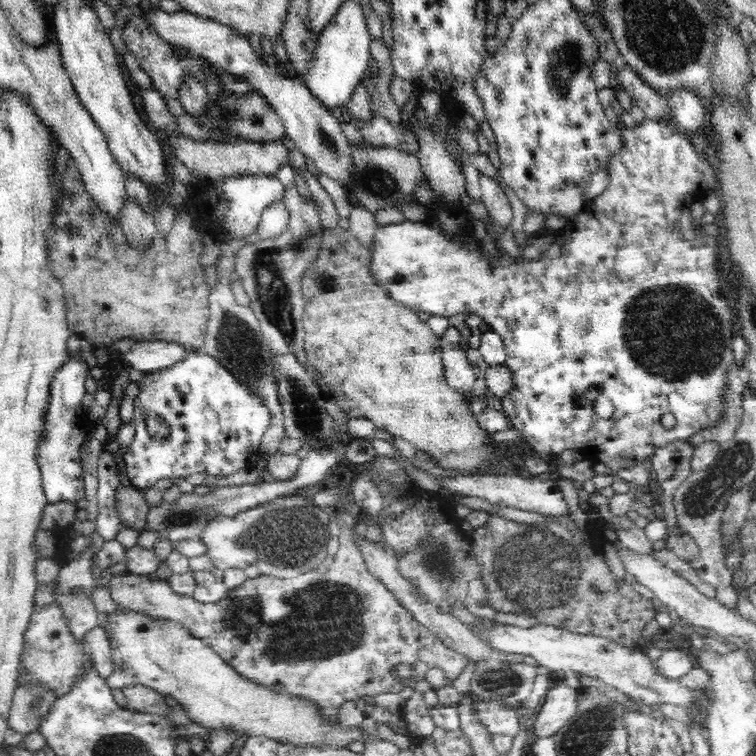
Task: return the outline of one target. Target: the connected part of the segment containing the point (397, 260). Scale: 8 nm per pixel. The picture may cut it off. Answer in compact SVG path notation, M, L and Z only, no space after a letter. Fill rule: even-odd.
M673 115L663 117L662 120L643 119L634 128L622 127L624 136L624 147L609 160L605 166L609 174L609 185L595 199L588 201L588 209L574 220L568 220L564 230L559 236L554 236L550 247L542 254L539 260L528 261L525 257L520 257L520 262L513 259L504 250L500 253L497 248L492 254L494 262L488 260L490 252L470 251L464 245L460 245L458 240L442 234L436 226L423 221L404 221L398 224L387 224L379 226L374 234L371 245L370 266L371 274L375 283L387 292L389 298L396 304L412 310L422 310L426 314L434 316L452 317L453 315L466 313L475 314L487 324L491 332L498 334L505 345L507 355L505 365L512 371L514 384L511 385L510 392L506 392L499 403L499 408L508 416L512 426L518 429L524 440L532 446L536 454L552 458L562 458L563 453L568 448L576 448L583 455L583 458L593 464L599 461L609 465L614 473L622 472L624 468L632 468L650 458L653 454L668 442L674 440L688 440L695 432L700 432L705 427L718 425L722 421L724 414L724 404L722 402L723 390L726 389L726 368L730 364L735 364L735 356L732 351L732 338L734 337L735 309L731 303L726 301L723 295L724 285L727 284L727 266L722 263L722 241L718 236L704 235L702 219L694 223L690 206L696 200L701 200L705 195L714 193L718 188L718 175L714 168L706 160L702 160L697 155L696 148L693 147L693 132L684 129L673 118ZM575 394L585 396L585 404L577 406L573 401ZM603 394L614 405L614 415L609 420L603 420L594 412L596 398ZM670 413L676 417L674 428L664 428L661 418L664 414Z

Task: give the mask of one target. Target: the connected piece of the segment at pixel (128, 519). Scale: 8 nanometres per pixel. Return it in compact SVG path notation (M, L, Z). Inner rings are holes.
M119 485L116 488L116 508L123 527L134 529L141 534L145 530L148 503L144 499L144 491L133 485Z

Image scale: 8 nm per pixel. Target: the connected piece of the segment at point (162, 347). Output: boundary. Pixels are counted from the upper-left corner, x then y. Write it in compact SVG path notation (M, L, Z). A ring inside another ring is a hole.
M164 341L137 342L124 355L126 364L146 373L160 371L182 360L188 354L182 344Z

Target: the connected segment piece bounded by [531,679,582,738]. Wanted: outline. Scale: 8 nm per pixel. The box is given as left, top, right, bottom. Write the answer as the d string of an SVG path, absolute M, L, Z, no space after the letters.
M562 679L548 688L544 704L537 709L531 729L537 738L553 736L574 716L581 690L571 688Z

